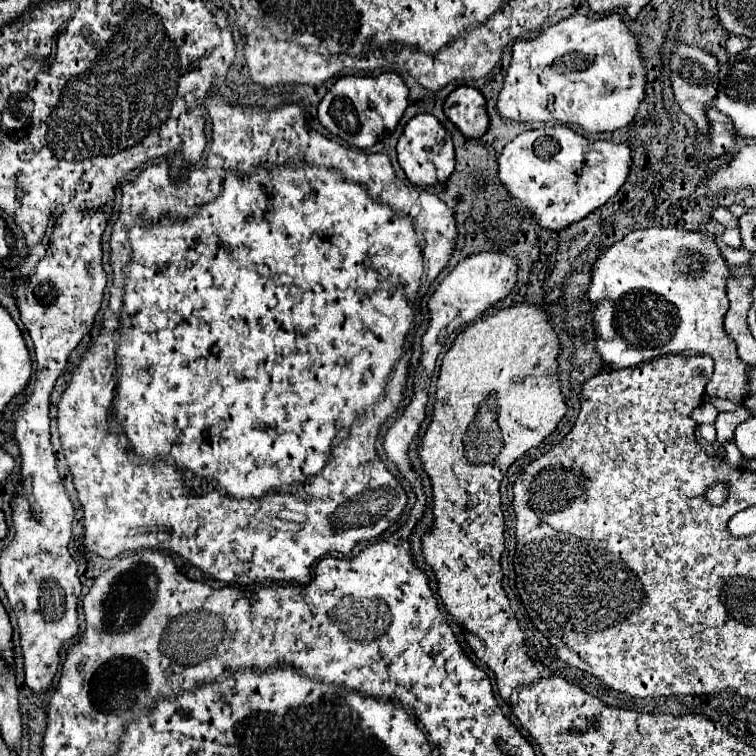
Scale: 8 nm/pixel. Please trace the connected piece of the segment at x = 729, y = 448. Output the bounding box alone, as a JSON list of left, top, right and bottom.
[724,440,742,468]

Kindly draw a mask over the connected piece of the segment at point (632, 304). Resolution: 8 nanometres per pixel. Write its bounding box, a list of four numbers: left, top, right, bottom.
[588,228,750,406]

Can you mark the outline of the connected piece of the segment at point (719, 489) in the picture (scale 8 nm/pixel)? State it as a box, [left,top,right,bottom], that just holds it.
[706,484,728,504]

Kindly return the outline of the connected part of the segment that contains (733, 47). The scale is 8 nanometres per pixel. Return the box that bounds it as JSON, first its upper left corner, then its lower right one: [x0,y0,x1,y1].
[728,36,752,56]

